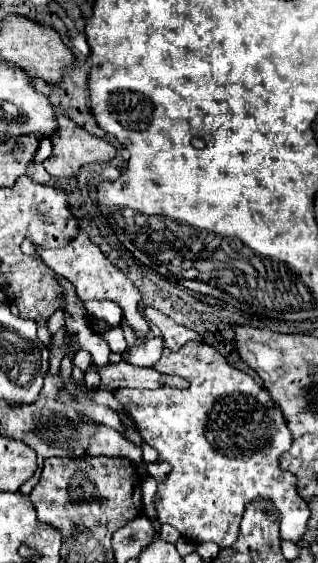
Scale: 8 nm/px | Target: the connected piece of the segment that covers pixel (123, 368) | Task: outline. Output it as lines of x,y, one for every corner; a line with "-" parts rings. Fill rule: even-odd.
125,360
119,364
105,364
105,366
91,366
101,376
101,388
117,390
121,386
129,388
159,388
159,386
177,386
187,388
187,382
179,376
167,376
151,368
139,368

